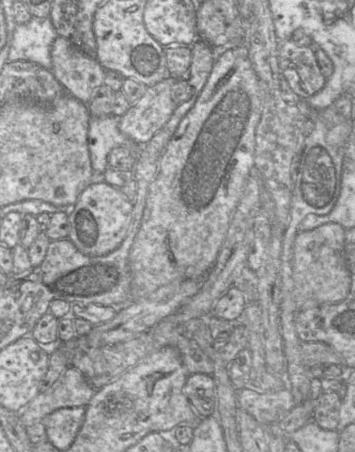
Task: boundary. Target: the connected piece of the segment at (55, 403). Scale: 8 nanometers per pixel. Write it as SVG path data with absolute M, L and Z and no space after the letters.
M74 366L66 368L61 377L45 392L39 392L22 411L16 412L26 428L41 422L48 414L64 407L84 407L96 389Z

